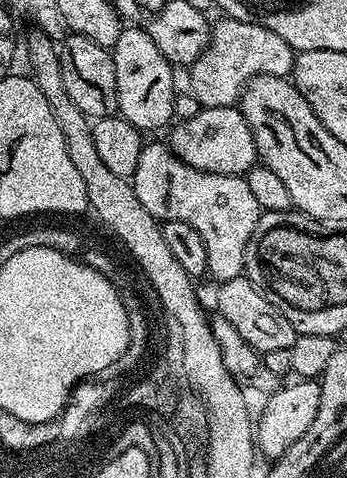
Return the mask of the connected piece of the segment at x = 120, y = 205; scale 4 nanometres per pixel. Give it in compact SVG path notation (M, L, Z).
M30 28L28 32L29 38L23 41L23 53L25 49L26 55L29 56L30 70L28 69L28 72L39 87L39 91L43 91L43 99L47 99L47 107L51 107L51 115L55 115L55 123L59 123L59 131L63 131L63 139L67 143L67 153L71 155L71 163L75 163L79 175L83 178L83 184L87 187L87 199L91 213L94 213L125 244L126 251L137 260L138 267L145 272L148 287L156 288L158 294L165 298L169 310L172 310L173 314L176 314L176 318L179 319L181 303L183 303L181 295L183 295L183 287L185 287L183 277L189 277L187 271L183 271L181 264L175 260L175 255L171 255L167 242L163 240L161 222L151 215L151 211L147 211L147 207L143 207L143 203L139 203L139 195L135 195L132 180L128 177L114 175L103 164L103 158L95 151L95 139L90 118L86 117L83 111L79 111L79 107L75 107L75 99L71 99L71 95L67 95L67 87L63 87L63 67L61 66L58 42L52 41L49 36L38 29Z

